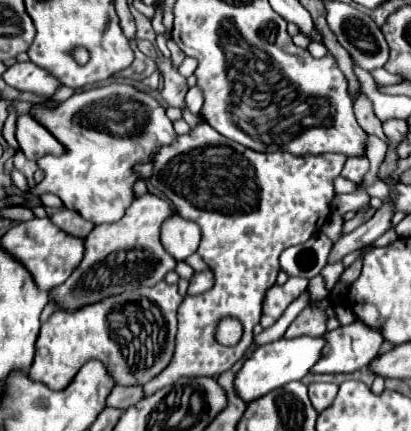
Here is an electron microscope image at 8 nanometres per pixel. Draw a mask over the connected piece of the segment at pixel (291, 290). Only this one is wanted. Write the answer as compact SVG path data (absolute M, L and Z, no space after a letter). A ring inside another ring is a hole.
M289 278L285 286L275 284L273 288L269 288L261 310L261 326L263 328L273 326L279 320L279 316L285 312L285 308L305 290L307 290L307 282L299 282L299 278Z

